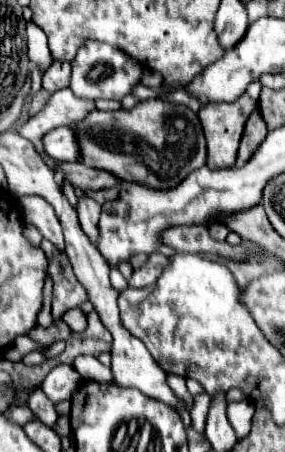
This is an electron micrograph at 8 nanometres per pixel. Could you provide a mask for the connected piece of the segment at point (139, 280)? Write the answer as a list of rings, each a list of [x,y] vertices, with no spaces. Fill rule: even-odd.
[[[164,255],[148,257],[144,265],[140,265],[138,269],[132,271],[132,277],[128,279],[128,287],[142,289],[142,287],[154,285],[154,281],[160,277],[160,273],[162,273],[166,261],[168,261],[168,257],[164,257]]]

